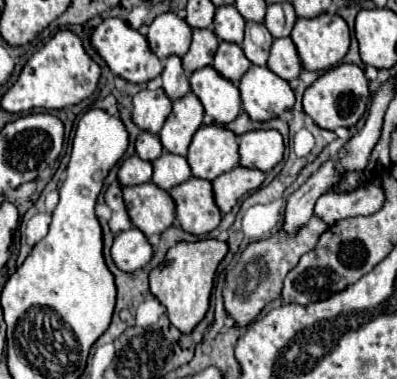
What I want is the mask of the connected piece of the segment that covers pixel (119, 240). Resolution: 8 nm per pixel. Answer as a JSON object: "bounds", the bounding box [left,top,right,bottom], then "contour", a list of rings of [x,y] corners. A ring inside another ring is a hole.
{"bounds":[111,227,153,273],"contour":[[[133,227],[129,231],[121,231],[121,235],[115,237],[111,257],[119,269],[133,273],[135,269],[141,269],[151,261],[153,247],[149,245],[147,237],[137,231],[137,227]]]}

